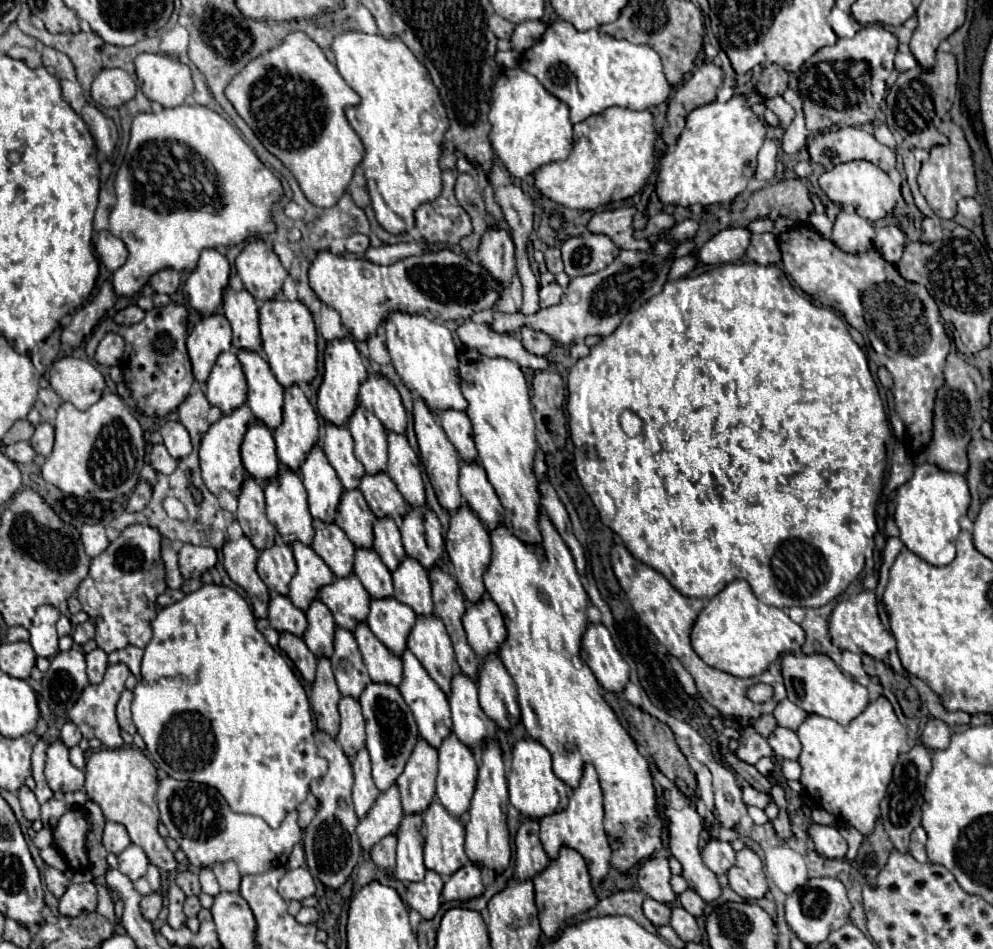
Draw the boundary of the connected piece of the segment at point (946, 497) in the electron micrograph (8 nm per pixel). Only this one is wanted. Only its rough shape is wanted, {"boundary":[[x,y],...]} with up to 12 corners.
{"boundary":[[915,466],[895,492],[901,542],[933,566],[955,558],[967,480]]}

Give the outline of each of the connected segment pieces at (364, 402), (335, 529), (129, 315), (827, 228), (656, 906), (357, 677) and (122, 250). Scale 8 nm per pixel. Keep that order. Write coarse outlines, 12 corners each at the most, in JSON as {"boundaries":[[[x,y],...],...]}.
{"boundaries":[[[369,376],[359,402],[385,430],[405,434],[401,396],[385,378]],[[317,520],[313,550],[337,578],[351,576],[355,546]],[[131,304],[115,314],[117,324],[137,324],[145,312]],[[811,214],[807,220],[819,234],[831,238],[833,222],[827,214]],[[645,898],[643,912],[655,928],[669,924],[671,906]],[[337,628],[331,666],[339,692],[359,698],[371,682],[349,630]],[[109,230],[97,234],[95,250],[107,270],[127,260],[125,244]]]}

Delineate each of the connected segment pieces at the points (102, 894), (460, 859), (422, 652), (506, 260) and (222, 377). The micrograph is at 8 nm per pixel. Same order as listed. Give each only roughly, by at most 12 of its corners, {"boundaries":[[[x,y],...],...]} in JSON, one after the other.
{"boundaries":[[[97,884],[97,912],[117,924],[107,886]],[[439,802],[425,814],[425,866],[449,878],[469,860],[463,824]],[[419,616],[407,648],[449,696],[457,674],[443,622]],[[489,228],[477,260],[505,290],[515,274],[509,232]],[[233,352],[207,380],[207,400],[231,414],[247,400],[247,380]]]}

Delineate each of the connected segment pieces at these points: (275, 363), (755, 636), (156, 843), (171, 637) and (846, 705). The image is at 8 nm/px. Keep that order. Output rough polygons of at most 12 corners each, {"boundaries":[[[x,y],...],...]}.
{"boundaries":[[[263,302],[261,340],[283,388],[317,376],[317,332],[301,302]],[[745,580],[699,612],[691,646],[727,674],[761,674],[805,632]],[[139,748],[87,756],[85,790],[151,864],[177,870],[157,832],[157,768]],[[235,590],[161,608],[133,722],[277,828],[327,772]],[[785,654],[787,698],[849,724],[867,688],[825,654]]]}

